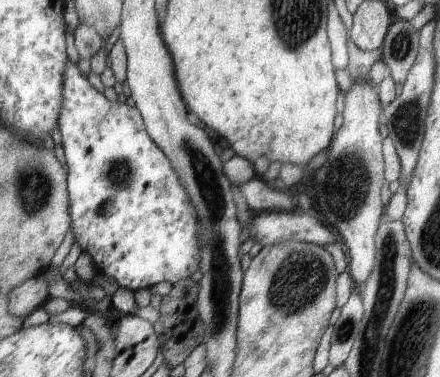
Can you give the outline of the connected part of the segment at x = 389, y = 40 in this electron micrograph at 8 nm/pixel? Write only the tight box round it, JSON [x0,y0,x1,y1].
[382,20,420,86]

